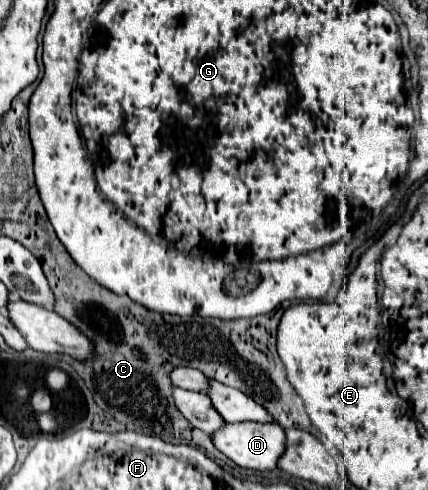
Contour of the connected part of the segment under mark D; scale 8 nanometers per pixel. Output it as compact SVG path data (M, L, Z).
M227 423L217 435L213 435L215 447L225 453L229 459L233 459L243 469L255 469L255 471L273 471L277 467L277 461L285 453L285 431L279 425L261 425L261 423Z

